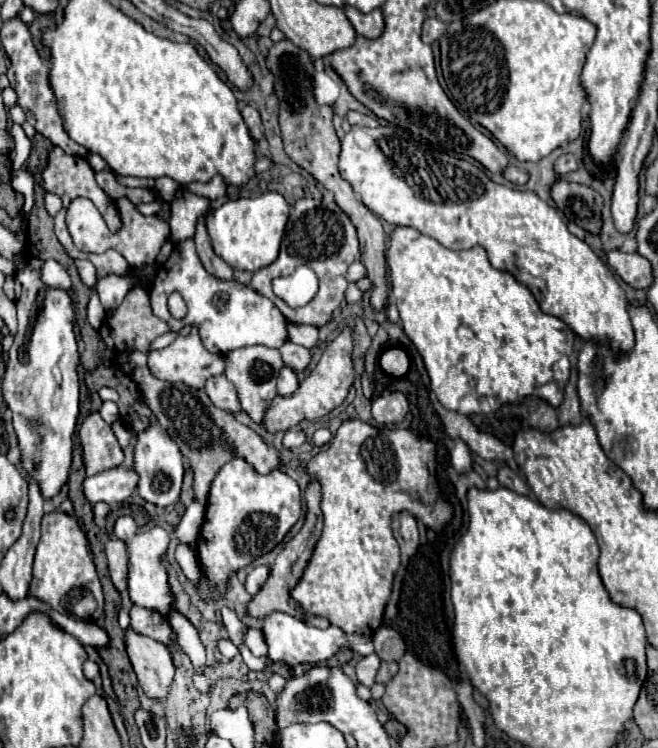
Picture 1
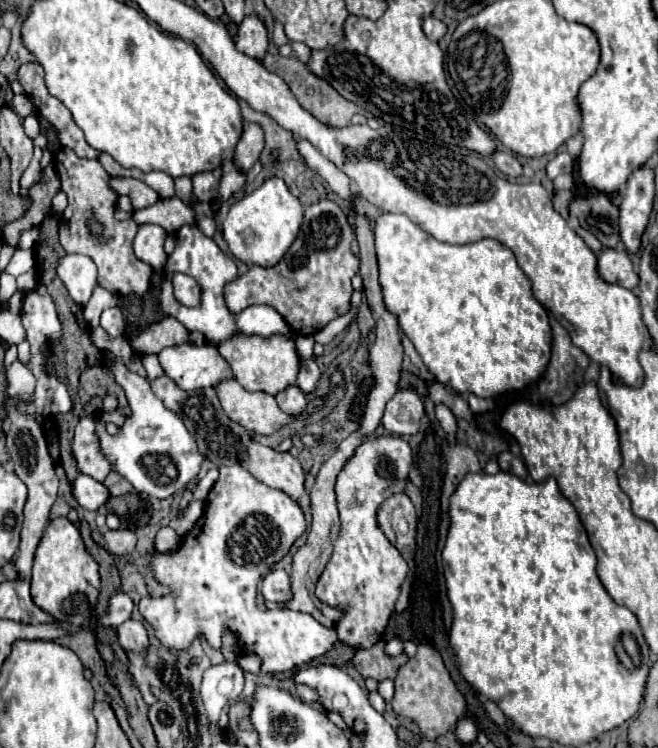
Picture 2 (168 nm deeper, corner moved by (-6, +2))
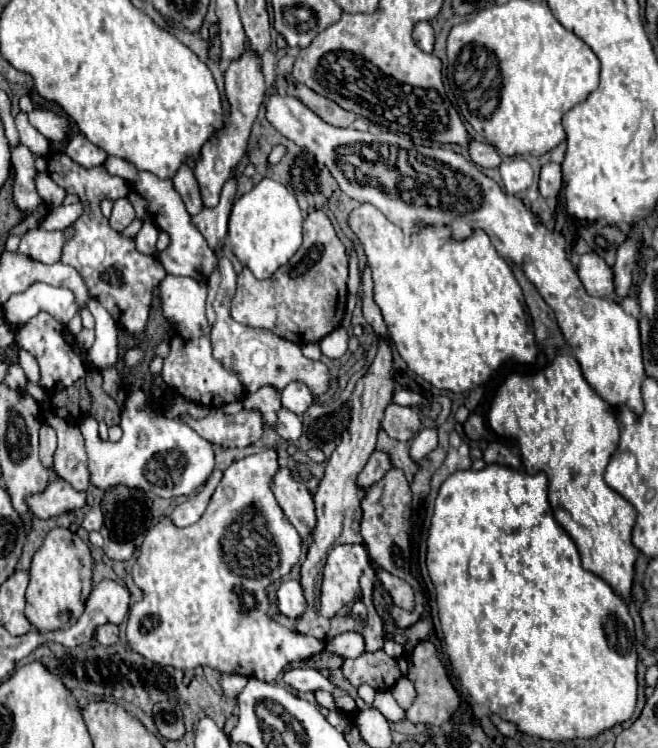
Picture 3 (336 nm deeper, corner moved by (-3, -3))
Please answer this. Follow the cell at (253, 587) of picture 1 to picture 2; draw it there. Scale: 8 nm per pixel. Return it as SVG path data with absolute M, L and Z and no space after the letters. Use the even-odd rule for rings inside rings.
M274 569L270 571L264 581L262 581L262 595L266 601L272 603L288 603L292 593L290 593L290 575L284 569Z

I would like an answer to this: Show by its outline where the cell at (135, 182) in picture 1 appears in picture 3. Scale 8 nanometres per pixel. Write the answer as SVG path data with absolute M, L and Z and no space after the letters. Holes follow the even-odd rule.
M109 156L103 166L107 168L109 174L125 178L125 182L149 202L149 212L153 212L153 222L157 224L157 228L161 228L161 230L165 230L169 234L171 244L169 244L167 250L163 250L159 254L159 262L163 264L163 268L169 274L191 276L191 278L205 284L209 274L213 274L213 270L217 268L217 254L213 250L209 250L209 244L205 242L201 232L191 224L191 216L185 210L183 200L175 192L171 180L161 180L151 172L139 172L139 170L135 170L133 164L129 164L129 162L121 160L121 158L115 158L115 156Z

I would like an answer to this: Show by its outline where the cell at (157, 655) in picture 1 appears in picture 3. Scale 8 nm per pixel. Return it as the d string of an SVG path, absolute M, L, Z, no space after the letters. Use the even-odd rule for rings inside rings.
M115 624L99 626L97 632L95 632L95 638L97 638L103 646L111 646L115 640L119 640L119 626L115 626Z

